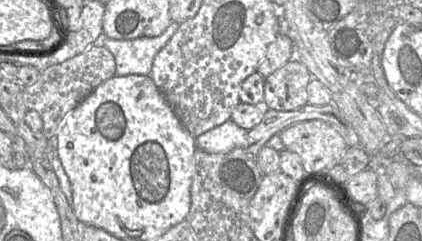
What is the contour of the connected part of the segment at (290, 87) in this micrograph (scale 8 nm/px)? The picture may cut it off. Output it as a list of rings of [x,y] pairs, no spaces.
[[[292,58],[265,78],[264,100],[268,109],[294,111],[308,104],[307,86],[313,79],[307,67]]]

